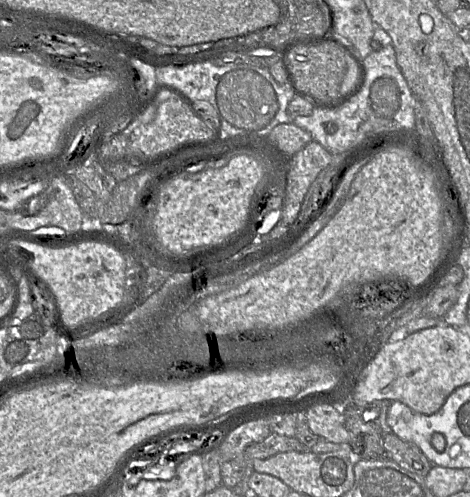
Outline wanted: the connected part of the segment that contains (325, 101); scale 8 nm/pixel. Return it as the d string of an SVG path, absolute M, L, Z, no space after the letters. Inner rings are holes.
M332 42L318 45L296 46L286 56L286 65L297 89L309 95L320 107L331 107L340 98L340 82L345 73L346 53Z

